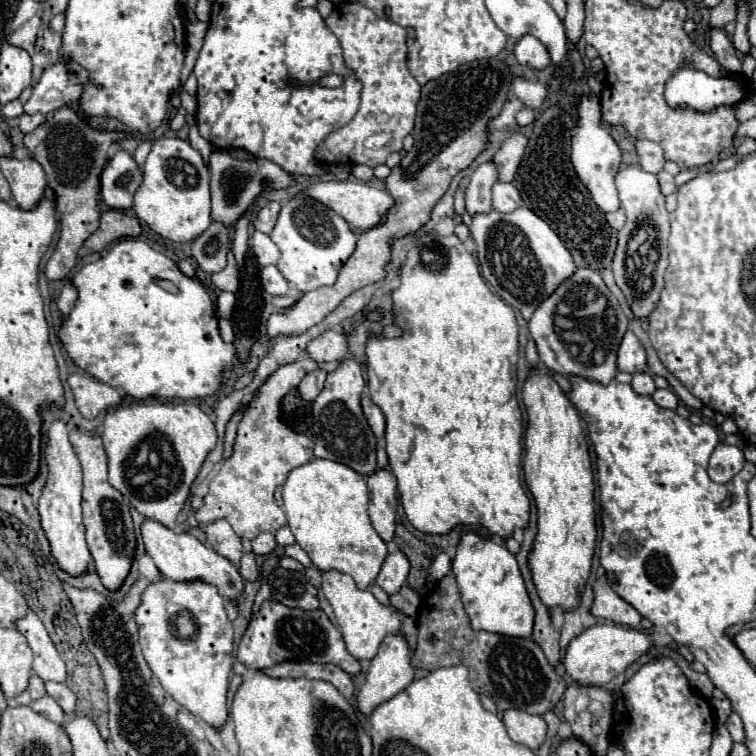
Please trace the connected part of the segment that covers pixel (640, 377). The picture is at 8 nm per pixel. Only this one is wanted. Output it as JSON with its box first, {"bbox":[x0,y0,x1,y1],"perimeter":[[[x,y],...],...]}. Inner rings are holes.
{"bbox":[631,372,655,396],"perimeter":[[[641,372],[641,374],[633,374],[633,382],[631,382],[633,390],[637,394],[645,394],[645,396],[651,396],[655,392],[655,384],[653,384],[653,376],[647,374],[647,372]]]}

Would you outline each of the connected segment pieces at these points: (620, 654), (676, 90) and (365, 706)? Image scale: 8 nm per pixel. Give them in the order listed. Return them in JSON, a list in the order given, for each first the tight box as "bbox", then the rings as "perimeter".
[{"bbox":[565,624,653,686],"perimeter":[[[597,624],[581,632],[569,642],[569,648],[565,652],[565,672],[567,678],[571,678],[577,684],[597,684],[607,686],[611,684],[619,674],[627,670],[629,664],[633,664],[647,648],[651,648],[653,640],[633,628],[619,626],[619,624]]]},{"bbox":[665,66,751,112],"perimeter":[[[685,66],[683,70],[679,70],[665,86],[665,100],[669,106],[679,106],[679,104],[685,104],[697,112],[709,112],[721,104],[737,104],[741,100],[745,100],[749,96],[751,88],[749,88],[749,80],[735,74],[735,76],[729,76],[729,78],[711,78],[707,76],[705,72],[701,70],[693,70],[689,66]]]},{"bbox":[357,636,413,716],"perimeter":[[[387,636],[379,648],[379,654],[371,660],[367,680],[357,694],[357,708],[369,716],[369,712],[373,712],[377,704],[383,704],[385,700],[393,698],[397,692],[401,692],[401,688],[407,688],[411,682],[413,682],[413,666],[407,642],[401,636]]]}]

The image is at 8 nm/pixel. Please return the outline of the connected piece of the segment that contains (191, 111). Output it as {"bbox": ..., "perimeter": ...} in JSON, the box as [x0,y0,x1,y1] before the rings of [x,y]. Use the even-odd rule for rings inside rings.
{"bbox":[181,92,197,124],"perimeter":[[[181,92],[181,100],[183,100],[183,108],[187,110],[187,124],[193,124],[193,122],[195,122],[197,100],[195,100],[195,96],[191,96],[191,94],[187,94],[187,92]]]}

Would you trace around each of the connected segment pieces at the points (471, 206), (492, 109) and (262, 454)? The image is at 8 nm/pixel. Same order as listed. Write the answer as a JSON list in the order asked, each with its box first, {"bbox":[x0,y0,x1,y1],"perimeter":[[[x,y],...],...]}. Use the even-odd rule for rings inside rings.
[{"bbox":[465,162,497,216],"perimeter":[[[493,162],[481,164],[465,188],[465,206],[471,216],[481,212],[491,212],[491,188],[497,182],[497,170]]]},{"bbox":[267,58,513,338],"perimeter":[[[489,58],[461,64],[457,70],[447,72],[437,80],[429,80],[421,88],[421,100],[413,128],[415,144],[401,164],[395,166],[385,178],[385,186],[395,198],[395,206],[389,210],[385,224],[359,234],[357,250],[345,262],[333,286],[305,292],[287,314],[273,314],[267,322],[269,336],[275,338],[281,334],[303,334],[311,326],[319,324],[329,312],[333,312],[349,294],[387,276],[393,240],[415,234],[423,224],[427,224],[431,220],[433,206],[447,192],[451,180],[489,146],[489,120],[501,112],[505,100],[509,98],[511,82],[513,74],[509,64],[499,58]]]},{"bbox":[189,358,319,540],"perimeter":[[[311,358],[297,360],[297,362],[277,368],[267,378],[267,382],[259,388],[257,396],[253,398],[253,402],[243,414],[243,420],[239,422],[239,428],[237,428],[233,456],[229,460],[223,458],[221,462],[211,466],[209,472],[203,472],[202,465],[189,493],[192,495],[191,492],[196,486],[205,479],[211,478],[209,494],[203,498],[203,506],[195,512],[195,518],[201,526],[223,518],[233,526],[233,530],[239,536],[249,538],[249,540],[257,538],[257,534],[261,532],[275,532],[287,522],[289,526],[289,520],[283,508],[279,508],[273,500],[273,492],[277,486],[281,486],[287,480],[293,468],[299,468],[301,464],[307,464],[313,458],[313,442],[307,436],[297,436],[279,420],[279,402],[289,390],[297,388],[299,382],[311,370],[317,370],[317,368],[319,368],[317,362],[313,362]]]}]

